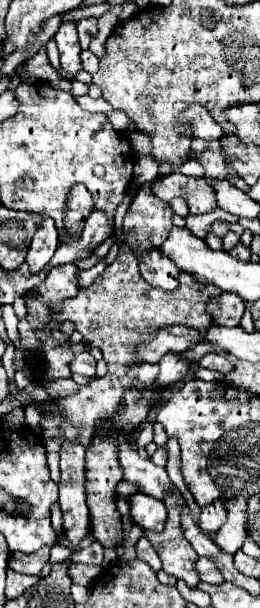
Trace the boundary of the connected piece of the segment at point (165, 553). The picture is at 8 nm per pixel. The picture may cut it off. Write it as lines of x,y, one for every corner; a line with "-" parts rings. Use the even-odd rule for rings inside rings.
179,490
177,494
169,494
169,498
165,498
168,512
165,530
163,532
147,530
145,536
157,550
159,558
163,560
163,570
167,574
185,580
189,586
197,586
199,574
195,570
195,562
199,556
193,550
193,546
183,538
181,530
181,506
184,502

